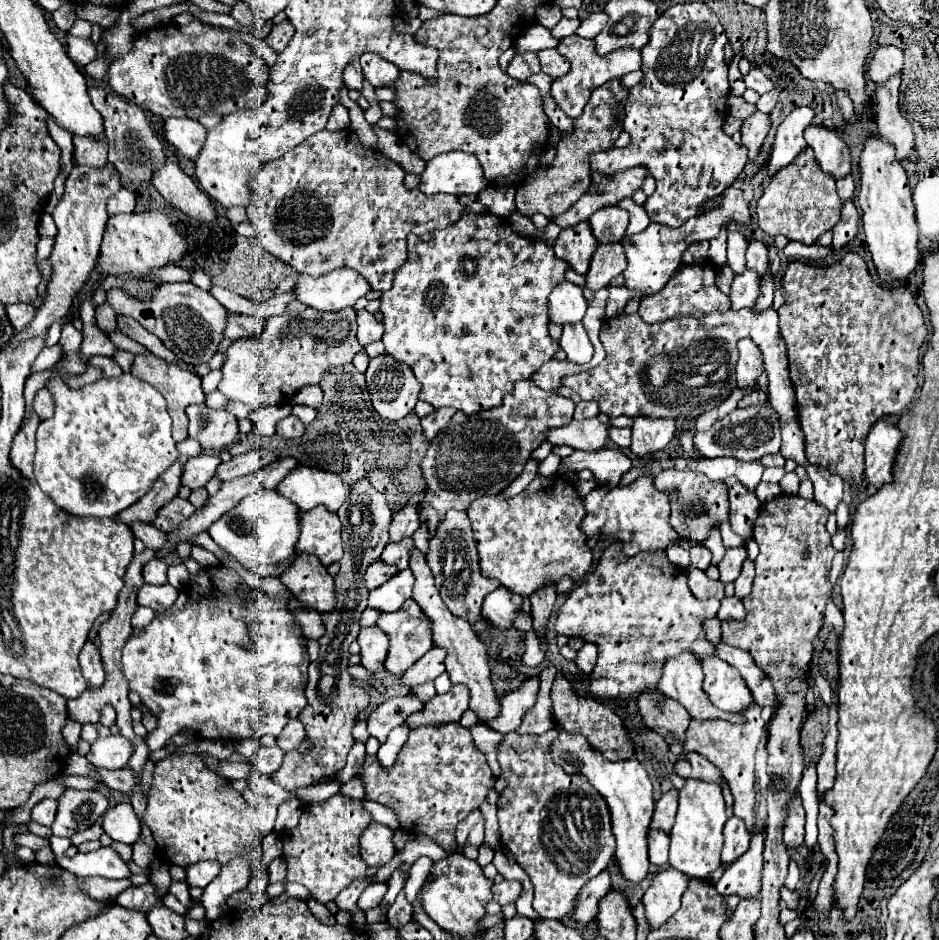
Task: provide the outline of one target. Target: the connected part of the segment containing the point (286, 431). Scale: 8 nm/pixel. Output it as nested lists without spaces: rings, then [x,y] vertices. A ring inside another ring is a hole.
[[[293,415],[285,417],[285,419],[279,421],[279,425],[277,425],[277,435],[283,437],[283,439],[297,439],[297,437],[301,437],[303,433],[305,433],[303,421],[297,419],[297,417],[293,417]]]

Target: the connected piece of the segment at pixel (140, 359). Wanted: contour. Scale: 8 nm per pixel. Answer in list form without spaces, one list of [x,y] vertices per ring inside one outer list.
[[[137,355],[133,361],[133,367],[131,367],[131,373],[135,377],[139,377],[141,381],[147,381],[149,385],[153,385],[155,389],[161,391],[161,395],[167,399],[167,411],[173,419],[173,439],[175,441],[187,439],[185,409],[187,409],[187,405],[193,405],[193,403],[205,403],[205,393],[201,389],[201,377],[197,373],[191,373],[191,371],[181,369],[177,365],[169,365],[155,355]]]

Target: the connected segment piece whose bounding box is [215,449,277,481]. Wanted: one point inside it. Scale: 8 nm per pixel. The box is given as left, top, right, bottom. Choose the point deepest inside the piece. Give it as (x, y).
(250, 462)

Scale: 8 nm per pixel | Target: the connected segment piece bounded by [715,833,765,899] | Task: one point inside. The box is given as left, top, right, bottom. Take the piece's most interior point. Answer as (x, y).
(743, 878)

